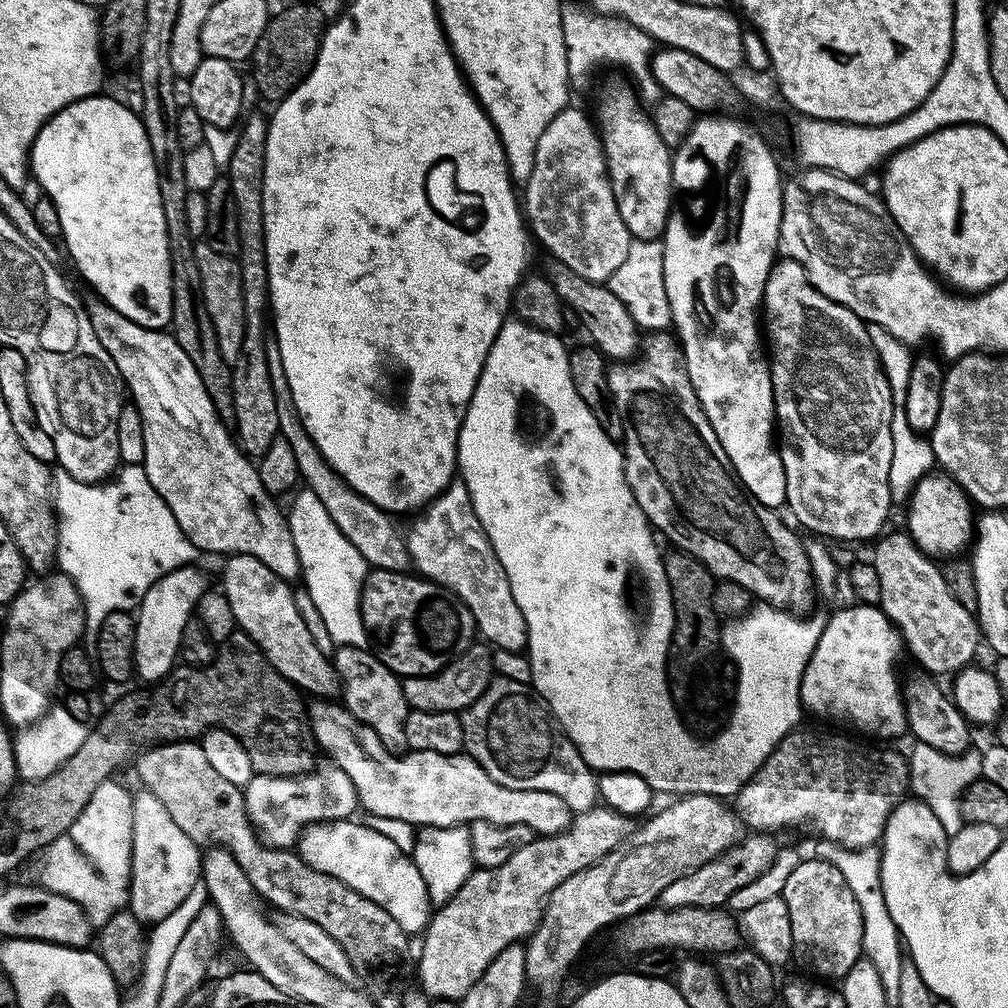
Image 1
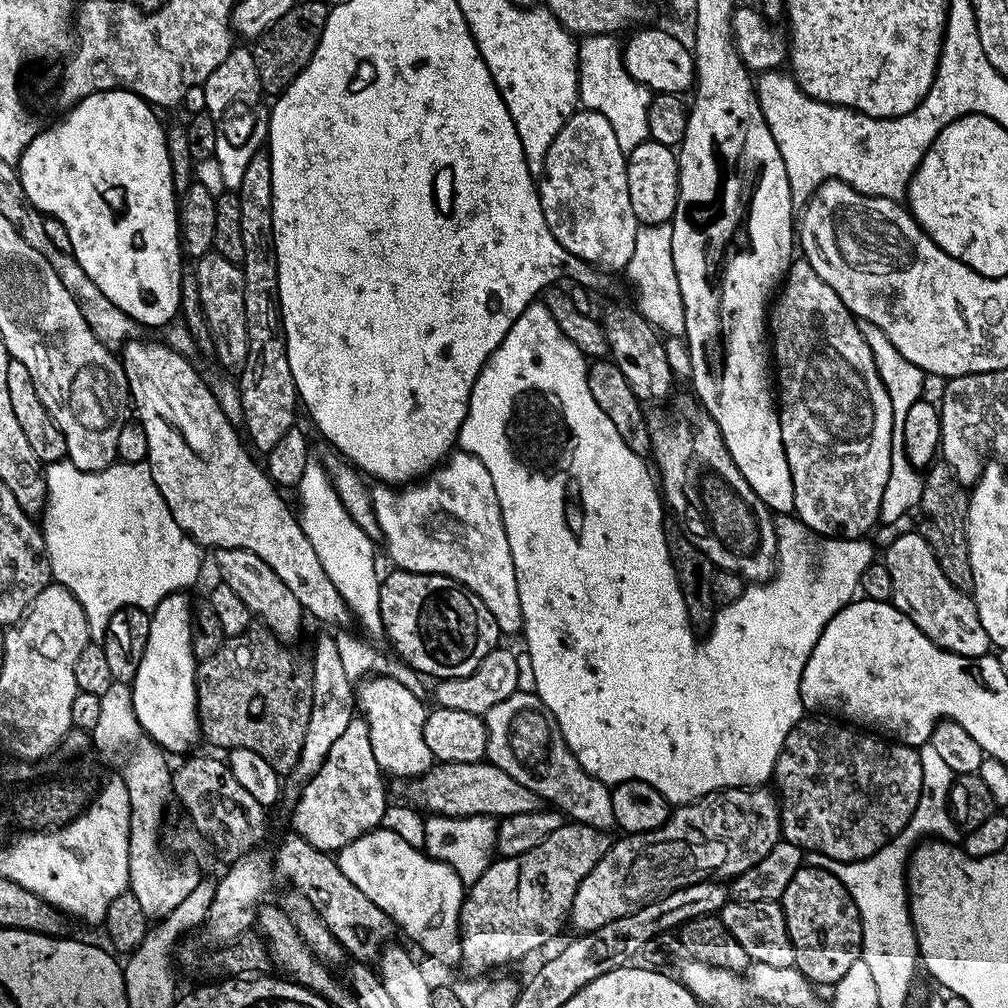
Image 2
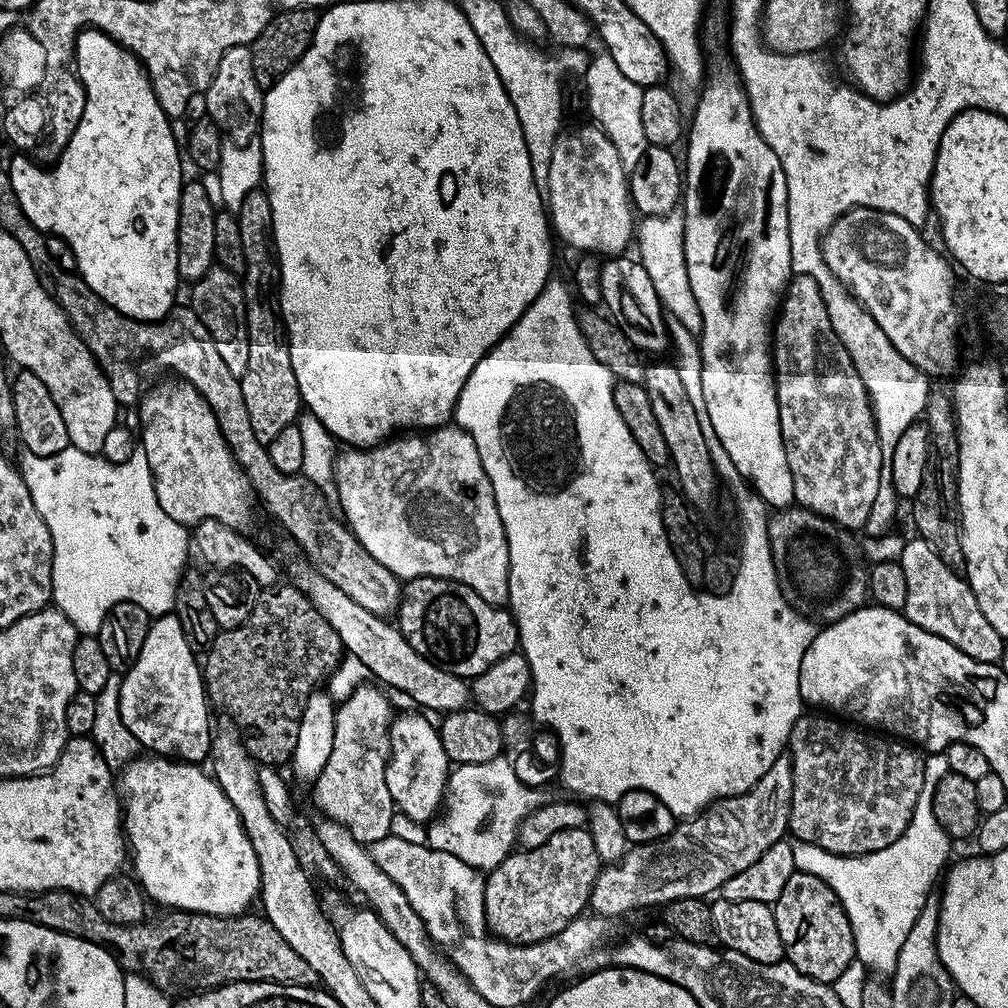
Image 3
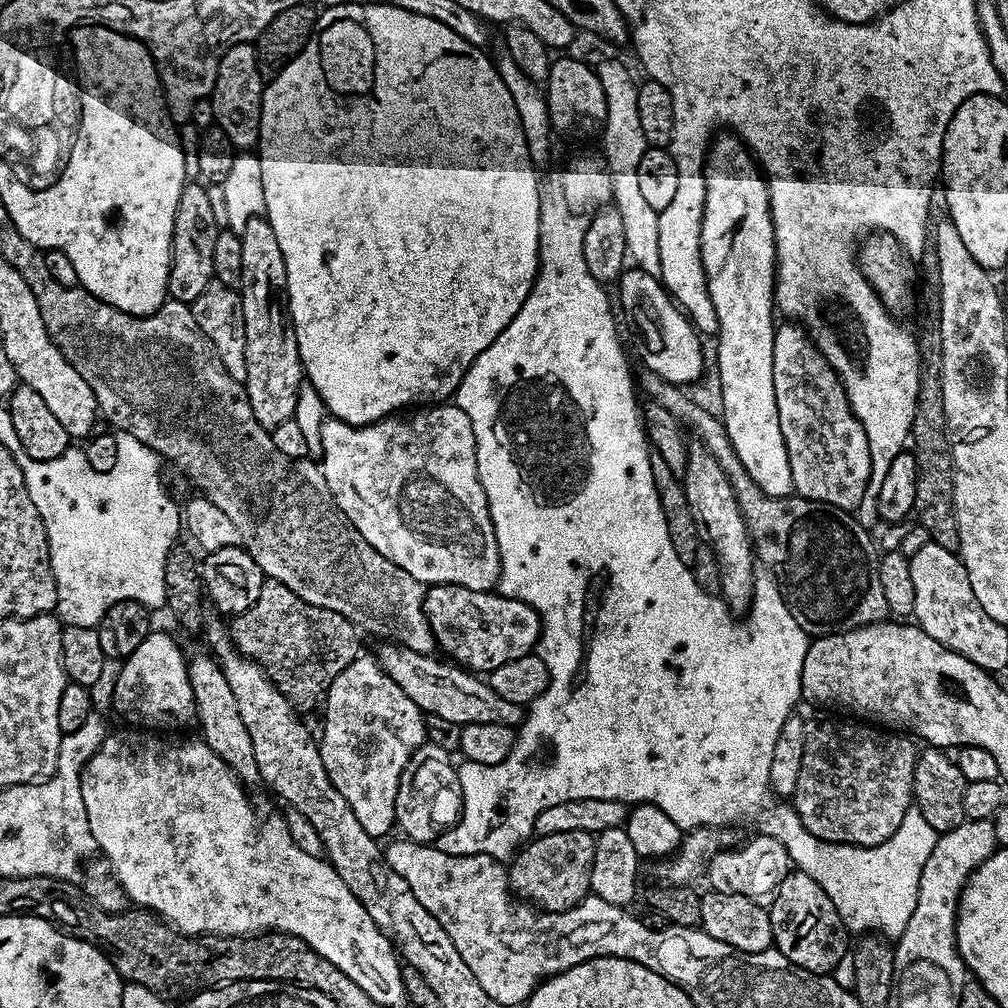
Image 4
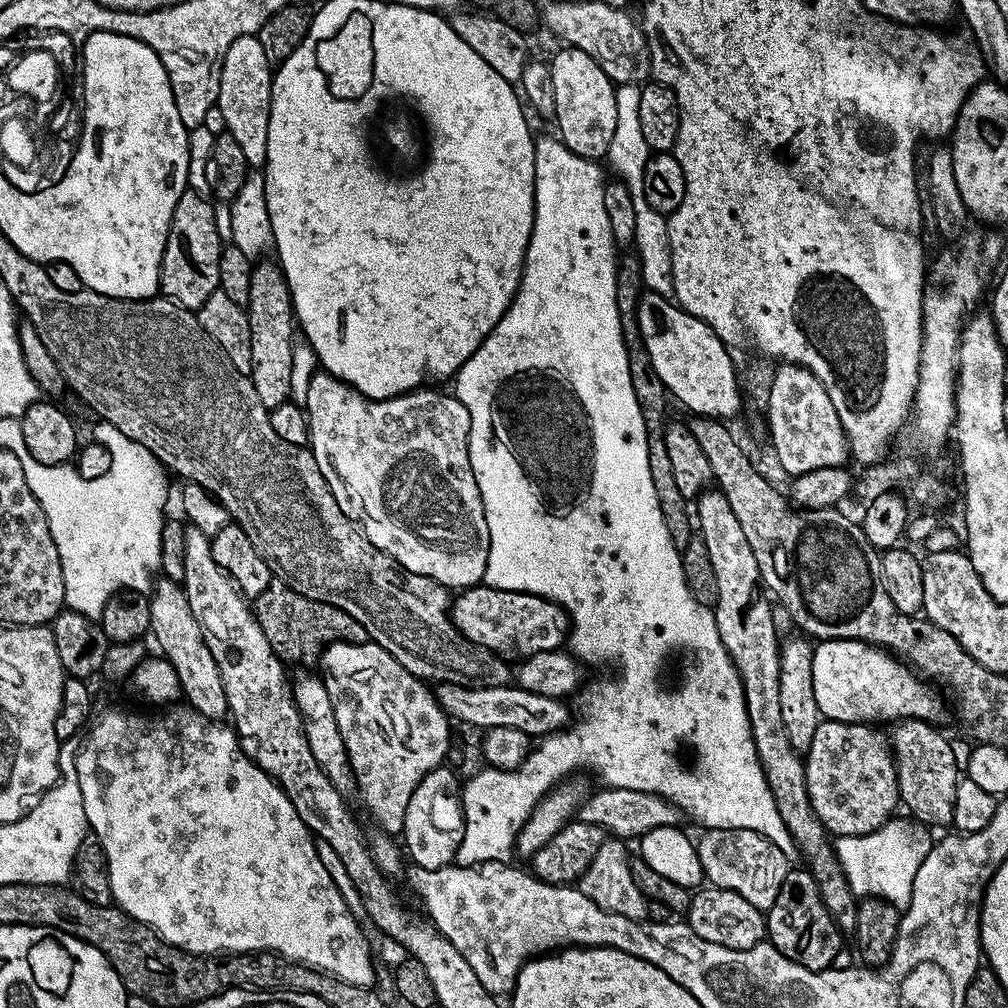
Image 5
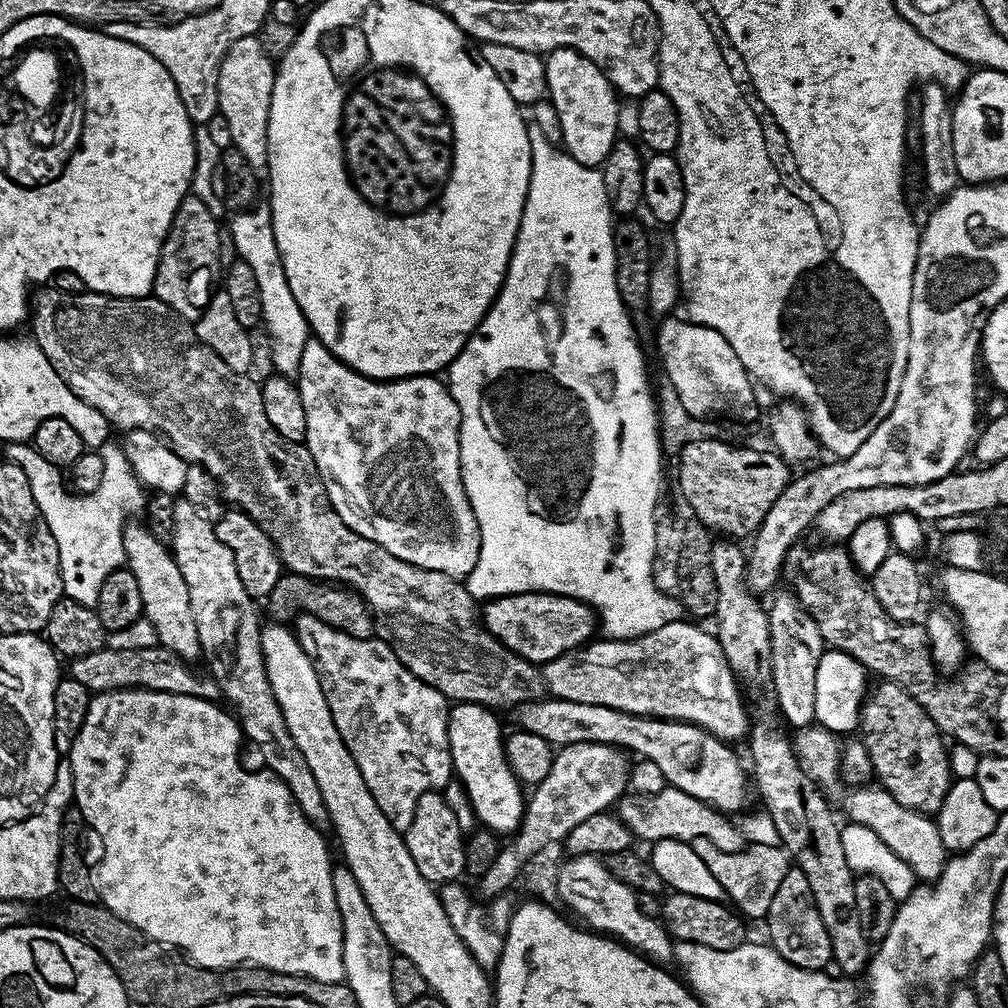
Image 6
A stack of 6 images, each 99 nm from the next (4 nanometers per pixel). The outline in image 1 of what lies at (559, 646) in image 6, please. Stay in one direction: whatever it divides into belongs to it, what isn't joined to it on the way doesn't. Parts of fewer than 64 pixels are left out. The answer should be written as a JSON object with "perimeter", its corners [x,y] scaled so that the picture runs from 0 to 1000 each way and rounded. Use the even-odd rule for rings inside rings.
{"perimeter":[[[378,563],[366,566],[361,576],[361,618],[377,634],[375,650],[388,667],[398,673],[431,671],[445,659],[468,646],[473,634],[472,614],[466,604],[430,575],[388,567]]]}

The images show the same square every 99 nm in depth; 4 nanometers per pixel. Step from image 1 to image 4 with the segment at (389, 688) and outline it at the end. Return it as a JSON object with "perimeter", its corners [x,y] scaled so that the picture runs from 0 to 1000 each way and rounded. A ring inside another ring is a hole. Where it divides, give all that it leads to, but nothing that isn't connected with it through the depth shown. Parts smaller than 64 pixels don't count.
{"perimeter":[[[421,736],[405,751],[405,759],[397,769],[393,789],[393,817],[404,832],[414,837],[432,834],[434,829],[443,825],[456,809],[456,777],[452,771],[453,759],[448,758],[444,746],[437,738]]]}

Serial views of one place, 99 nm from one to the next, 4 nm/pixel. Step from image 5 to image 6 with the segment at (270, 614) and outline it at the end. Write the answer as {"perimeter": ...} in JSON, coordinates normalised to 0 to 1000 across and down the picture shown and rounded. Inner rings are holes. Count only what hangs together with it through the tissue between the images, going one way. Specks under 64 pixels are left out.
{"perimeter":[[[282,569],[272,581],[269,591],[265,592],[264,599],[267,605],[274,610],[271,612],[278,617],[289,616],[295,610],[296,605],[304,605],[305,610],[313,611],[319,617],[334,623],[336,627],[347,629],[347,633],[367,635],[371,631],[369,609],[365,606],[365,600],[362,599],[360,593],[354,587],[332,577],[311,577],[305,573],[293,575],[289,570]]]}

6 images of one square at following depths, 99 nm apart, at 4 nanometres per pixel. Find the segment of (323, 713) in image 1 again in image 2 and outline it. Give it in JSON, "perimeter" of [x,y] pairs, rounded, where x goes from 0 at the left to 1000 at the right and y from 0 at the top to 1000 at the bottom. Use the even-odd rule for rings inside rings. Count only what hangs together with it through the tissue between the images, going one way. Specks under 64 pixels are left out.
{"perimeter":[[[434,757],[420,770],[410,773],[405,782],[408,797],[422,798],[426,807],[434,810],[487,810],[495,812],[506,808],[537,805],[538,795],[530,784],[510,776],[502,764],[494,764],[488,758],[438,758]]]}

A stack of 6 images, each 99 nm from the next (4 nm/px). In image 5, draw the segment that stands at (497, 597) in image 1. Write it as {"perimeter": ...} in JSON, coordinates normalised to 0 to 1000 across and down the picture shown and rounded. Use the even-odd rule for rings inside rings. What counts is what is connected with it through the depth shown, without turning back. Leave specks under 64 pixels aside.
{"perimeter":[[[317,367],[306,380],[304,399],[300,404],[306,411],[306,440],[312,450],[312,458],[315,458],[315,466],[319,466],[319,474],[323,474],[327,482],[327,490],[331,490],[335,502],[355,521],[361,533],[371,542],[375,542],[375,546],[379,546],[392,556],[398,563],[407,565],[411,569],[419,569],[423,573],[431,573],[445,585],[459,585],[473,582],[480,574],[482,558],[486,550],[486,526],[482,522],[482,510],[478,502],[478,490],[474,486],[474,478],[470,478],[470,466],[466,466],[464,449],[466,411],[450,391],[444,390],[443,393],[440,389],[433,388],[437,387],[422,383],[411,389],[388,393],[385,397],[366,397],[346,381],[341,381],[325,369]]]}

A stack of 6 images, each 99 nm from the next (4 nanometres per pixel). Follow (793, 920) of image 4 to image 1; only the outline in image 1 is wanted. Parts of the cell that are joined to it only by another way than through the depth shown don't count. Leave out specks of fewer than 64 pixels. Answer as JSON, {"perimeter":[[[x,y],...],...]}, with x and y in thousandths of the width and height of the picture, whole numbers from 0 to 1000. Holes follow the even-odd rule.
{"perimeter":[[[798,851],[790,857],[788,867],[784,867],[783,873],[780,874],[777,891],[784,907],[786,936],[792,952],[794,948],[795,954],[800,959],[807,960],[811,964],[807,964],[811,969],[837,969],[855,951],[857,943],[857,912],[855,903],[851,899],[851,891],[841,878],[841,870],[835,867],[835,863],[824,852],[801,853]]]}

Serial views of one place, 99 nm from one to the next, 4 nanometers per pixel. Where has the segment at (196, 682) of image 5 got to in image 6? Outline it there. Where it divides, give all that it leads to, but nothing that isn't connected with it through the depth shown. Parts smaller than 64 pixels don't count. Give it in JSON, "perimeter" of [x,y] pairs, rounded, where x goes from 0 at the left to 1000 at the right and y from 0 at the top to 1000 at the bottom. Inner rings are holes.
{"perimeter":[[[124,519],[123,552],[125,562],[137,573],[137,586],[141,589],[143,610],[156,626],[158,642],[173,645],[182,655],[194,657],[199,654],[196,617],[192,617],[192,605],[188,601],[188,585],[185,585],[185,573],[177,565],[177,558],[171,545],[159,536],[142,519]]]}

